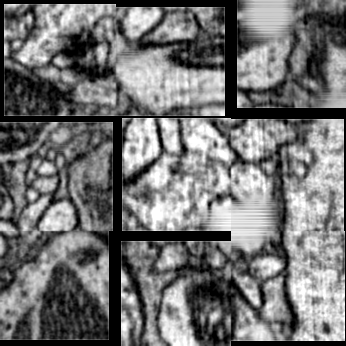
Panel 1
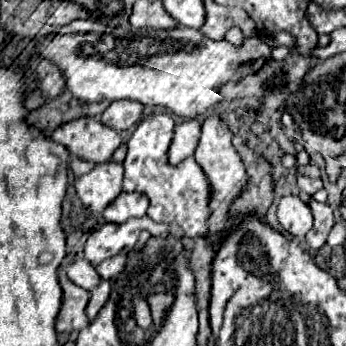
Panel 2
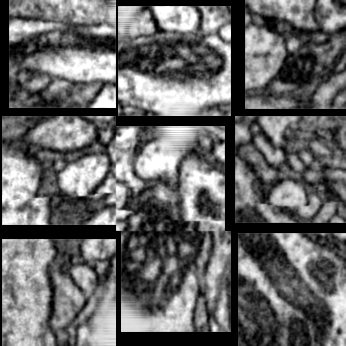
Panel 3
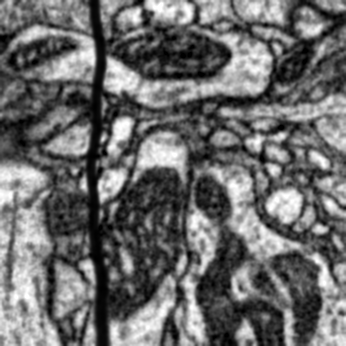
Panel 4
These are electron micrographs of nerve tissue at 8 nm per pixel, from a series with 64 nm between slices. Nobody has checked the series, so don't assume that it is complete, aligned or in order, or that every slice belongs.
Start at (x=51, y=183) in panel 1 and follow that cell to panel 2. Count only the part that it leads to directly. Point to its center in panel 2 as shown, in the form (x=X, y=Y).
(x=304, y=183)

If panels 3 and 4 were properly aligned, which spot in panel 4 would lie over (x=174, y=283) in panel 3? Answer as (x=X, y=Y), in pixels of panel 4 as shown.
(x=146, y=298)

